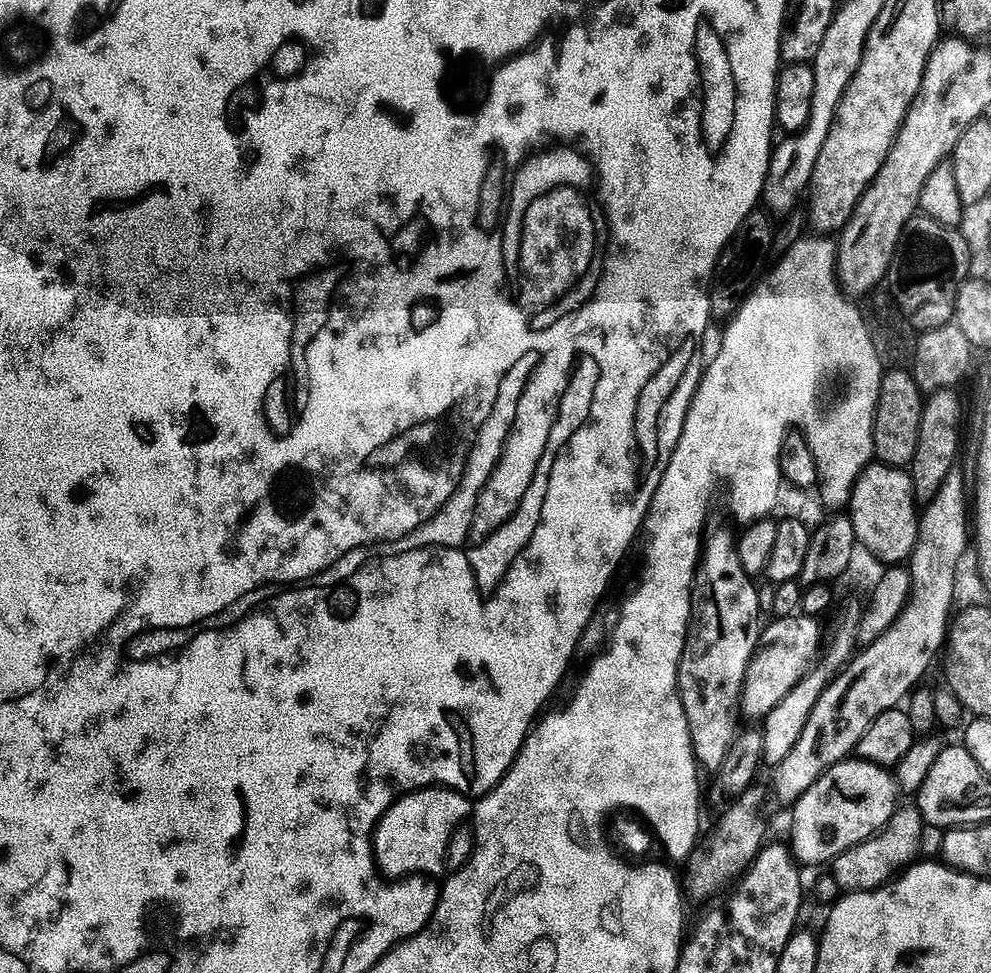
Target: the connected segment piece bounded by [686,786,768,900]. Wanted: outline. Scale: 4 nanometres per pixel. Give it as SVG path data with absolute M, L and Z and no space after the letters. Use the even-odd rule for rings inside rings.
M759 786L748 788L741 796L736 797L727 805L728 808L724 812L724 817L716 824L716 829L707 836L706 839L697 847L696 851L692 853L690 859L687 861L686 869L688 868L688 880L686 876L686 892L693 896L696 900L708 900L720 887L723 886L727 880L741 877L749 868L752 867L753 861L760 855L762 849L765 847L766 839L764 835L768 832L768 820L764 817L764 807L768 804L768 800L764 797L764 792Z

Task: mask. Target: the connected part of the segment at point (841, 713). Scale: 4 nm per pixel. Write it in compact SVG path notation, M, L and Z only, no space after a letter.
M953 470L946 474L937 494L923 509L919 517L920 532L916 535L916 548L910 557L910 571L912 574L912 597L908 599L903 614L894 622L894 626L878 642L867 645L863 649L864 656L857 655L847 665L845 671L841 672L835 680L829 684L828 689L818 698L798 742L794 742L794 750L786 754L781 764L775 765L776 777L772 782L776 786L776 800L780 804L795 805L796 801L818 782L834 766L838 766L843 760L849 759L859 749L866 730L870 730L879 716L899 709L917 691L920 679L927 672L936 656L936 651L941 651L942 641L946 636L946 627L950 622L950 615L954 607L952 603L956 600L956 571L960 568L960 559L964 551L969 551L970 538L966 536L966 528L962 524L962 512L966 508L964 498L966 496L966 477L963 471Z

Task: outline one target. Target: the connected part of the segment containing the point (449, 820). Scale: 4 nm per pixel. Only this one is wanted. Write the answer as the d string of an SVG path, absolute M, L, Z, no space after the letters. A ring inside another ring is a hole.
M443 786L422 788L419 792L400 797L377 824L371 839L377 869L388 878L407 878L417 874L436 878L444 868L448 843L456 827L467 816L469 819L473 812L474 804L469 797Z

